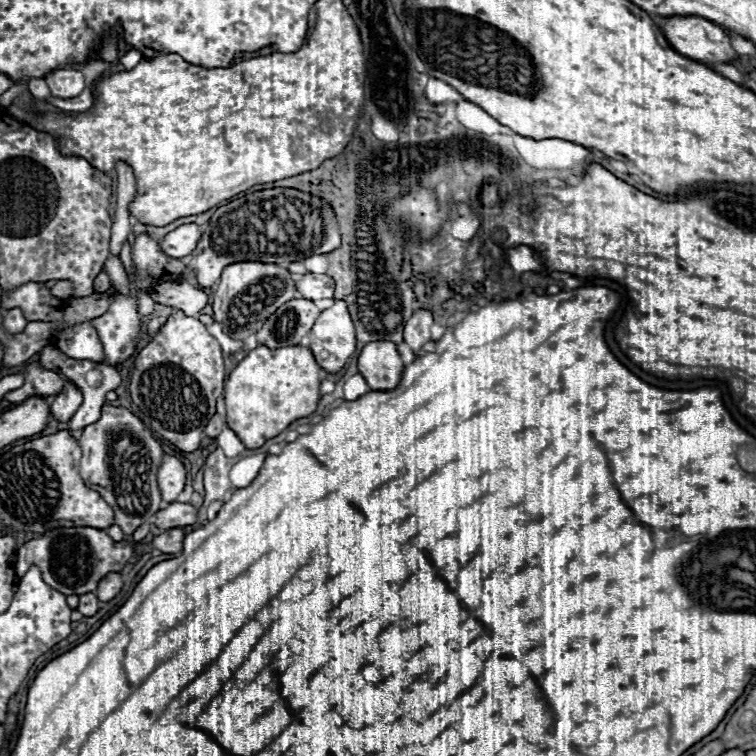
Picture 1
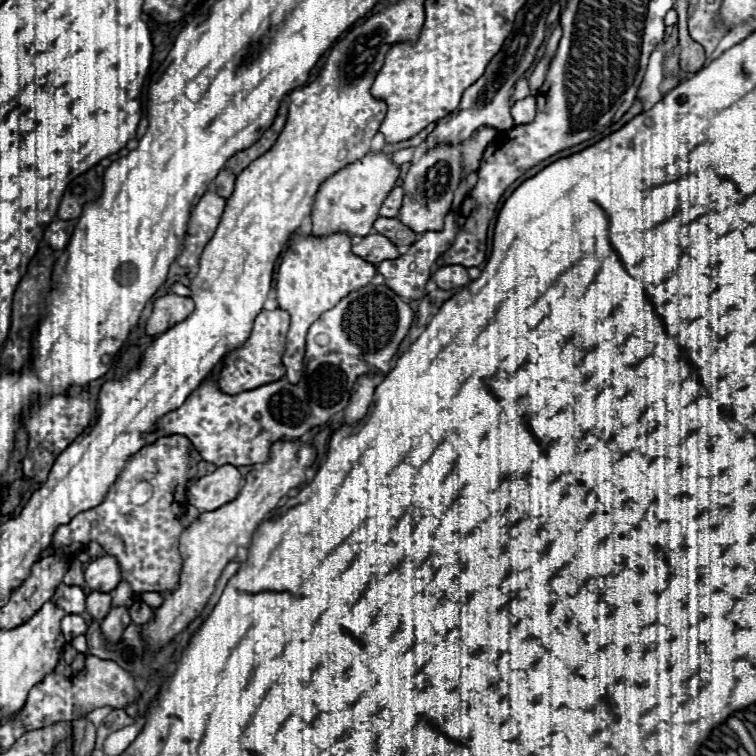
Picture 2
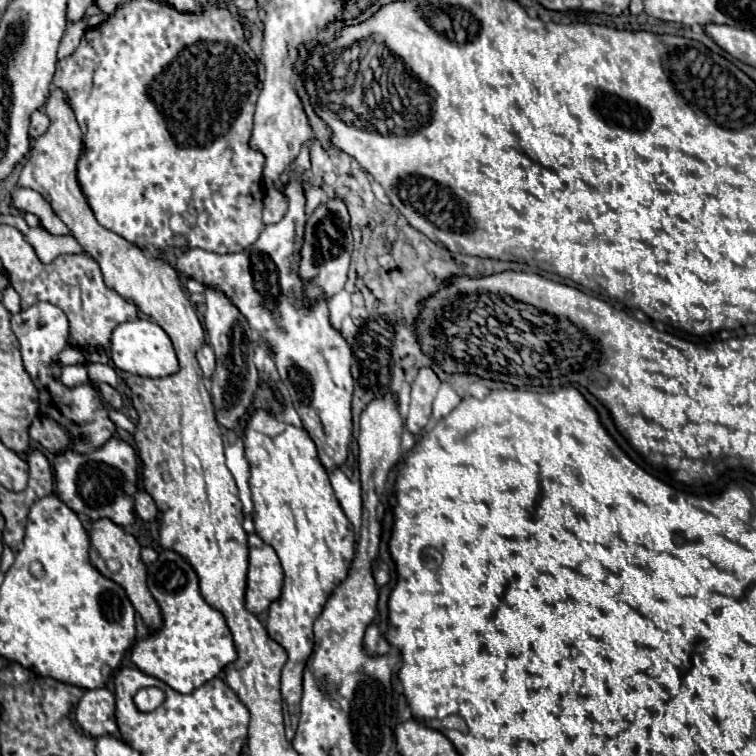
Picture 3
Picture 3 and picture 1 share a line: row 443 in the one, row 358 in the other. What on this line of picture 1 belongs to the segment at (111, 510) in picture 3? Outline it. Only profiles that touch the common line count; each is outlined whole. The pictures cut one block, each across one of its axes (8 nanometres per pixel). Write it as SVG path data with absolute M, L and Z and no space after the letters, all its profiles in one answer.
M114 294L108 310L94 318L92 326L100 332L104 344L104 364L112 366L132 356L140 338L144 336L134 298L126 298L122 294Z

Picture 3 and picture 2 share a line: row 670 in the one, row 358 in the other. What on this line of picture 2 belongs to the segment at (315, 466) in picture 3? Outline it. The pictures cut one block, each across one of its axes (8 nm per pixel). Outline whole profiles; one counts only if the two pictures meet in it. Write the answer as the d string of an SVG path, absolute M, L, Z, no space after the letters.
M334 232L328 236L312 236L312 234L294 234L288 242L288 250L282 256L278 280L276 280L276 298L278 306L288 310L292 322L286 336L286 350L282 362L286 366L286 380L296 384L302 376L304 368L304 340L312 322L320 318L322 312L336 306L348 292L362 288L368 284L376 268L364 258L352 254L352 240L348 232Z

